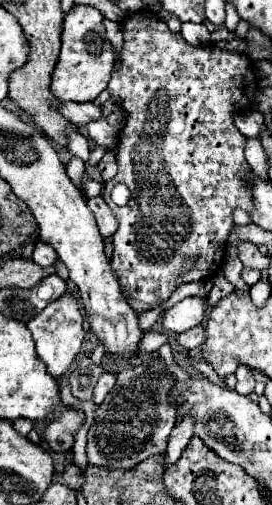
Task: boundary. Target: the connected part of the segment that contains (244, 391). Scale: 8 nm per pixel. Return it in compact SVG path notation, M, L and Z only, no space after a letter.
M239 367L237 369L237 393L239 395L251 395L253 389L255 389L255 379L253 379L253 373L247 369L247 367Z

